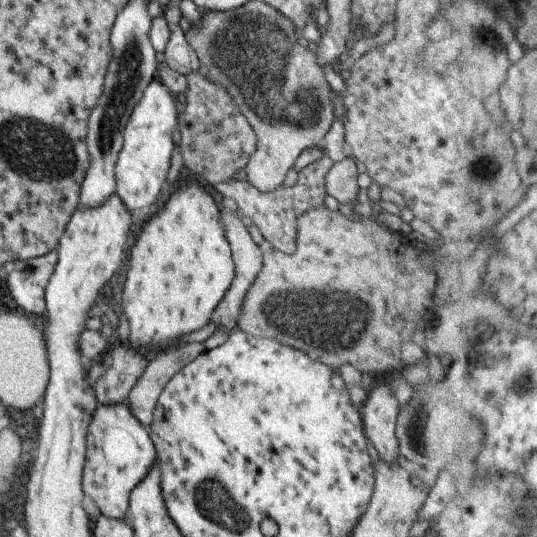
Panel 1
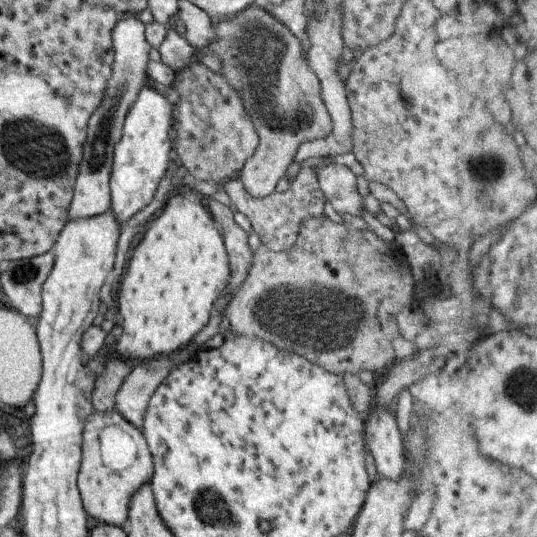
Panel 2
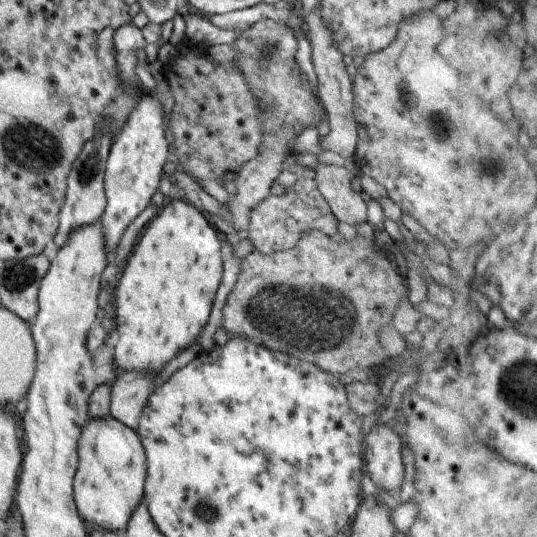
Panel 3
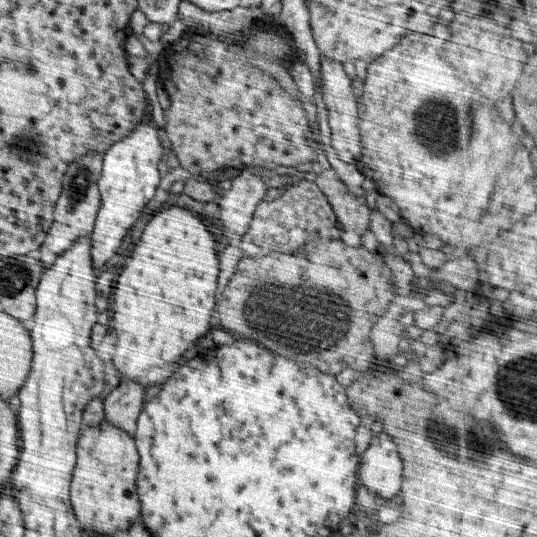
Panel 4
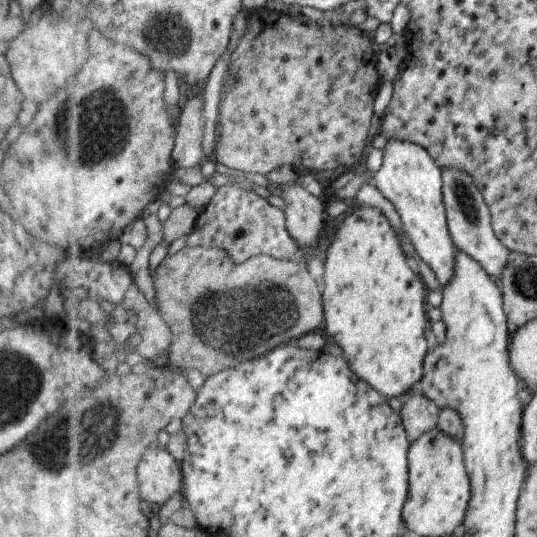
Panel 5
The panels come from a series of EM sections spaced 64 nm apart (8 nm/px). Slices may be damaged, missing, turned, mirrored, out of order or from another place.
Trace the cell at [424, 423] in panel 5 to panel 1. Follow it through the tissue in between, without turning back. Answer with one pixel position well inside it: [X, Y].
[162, 366]

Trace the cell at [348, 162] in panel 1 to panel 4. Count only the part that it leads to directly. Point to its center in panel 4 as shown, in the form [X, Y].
[352, 214]

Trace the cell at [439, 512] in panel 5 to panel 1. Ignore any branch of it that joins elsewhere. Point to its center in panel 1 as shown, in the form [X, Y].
[119, 453]

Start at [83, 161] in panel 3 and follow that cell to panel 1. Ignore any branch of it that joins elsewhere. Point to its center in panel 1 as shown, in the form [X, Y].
[133, 64]

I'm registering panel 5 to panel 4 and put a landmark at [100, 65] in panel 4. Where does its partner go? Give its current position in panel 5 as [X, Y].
[436, 65]

